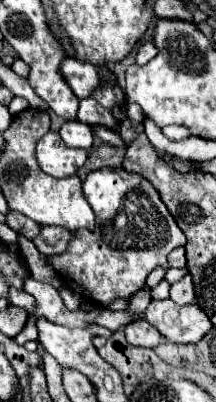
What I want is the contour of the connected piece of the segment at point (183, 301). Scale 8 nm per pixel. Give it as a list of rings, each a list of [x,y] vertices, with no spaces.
[[[185,275],[183,279],[179,279],[177,283],[171,285],[171,299],[177,305],[189,305],[189,303],[193,303],[195,293],[193,293],[193,281],[191,281],[189,275]]]

